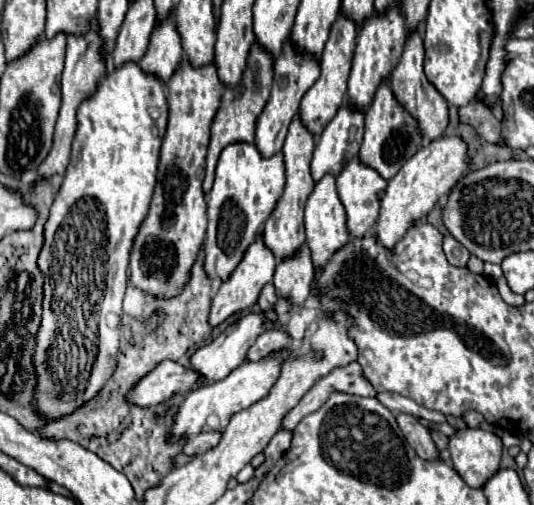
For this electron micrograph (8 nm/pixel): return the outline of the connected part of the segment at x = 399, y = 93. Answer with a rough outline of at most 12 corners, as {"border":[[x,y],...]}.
{"border":[[408,36],[390,76],[396,102],[432,142],[448,126],[448,104],[428,82],[422,36]]}

